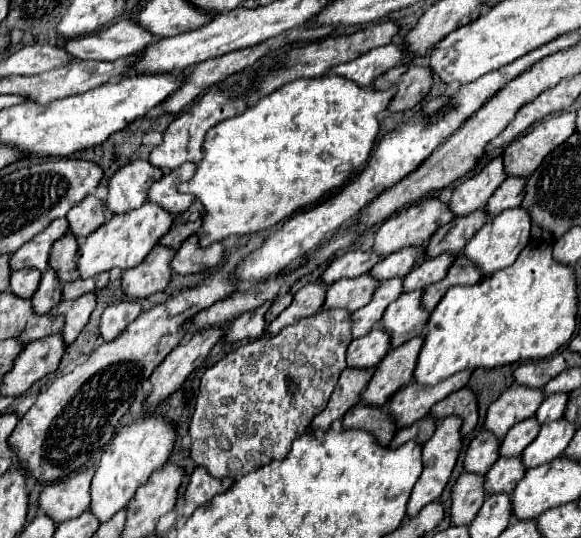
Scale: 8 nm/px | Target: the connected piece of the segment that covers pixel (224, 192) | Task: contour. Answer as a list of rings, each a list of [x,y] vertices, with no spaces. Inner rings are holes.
[[[336,75],[310,81],[298,79],[262,97],[242,115],[226,119],[210,129],[204,139],[204,157],[196,167],[194,177],[188,183],[178,185],[180,193],[190,193],[204,205],[200,227],[202,235],[198,235],[200,245],[208,247],[210,243],[222,241],[230,235],[248,235],[272,229],[280,221],[288,219],[296,209],[310,207],[334,193],[334,189],[340,189],[364,167],[380,131],[376,115],[388,107],[392,97],[394,89],[364,89]]]

